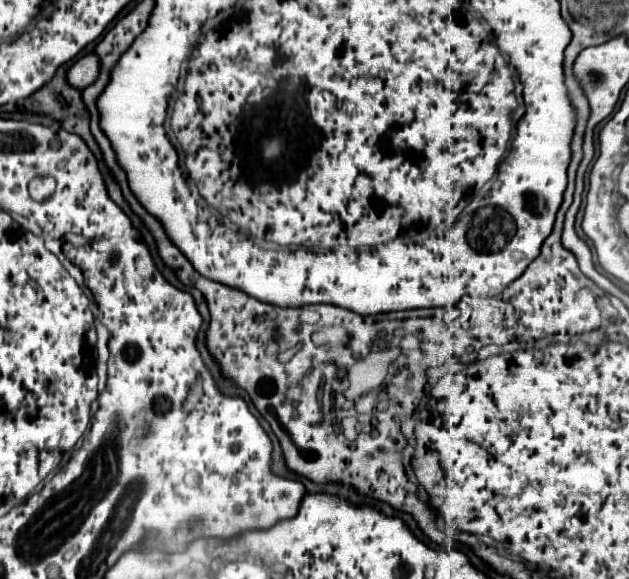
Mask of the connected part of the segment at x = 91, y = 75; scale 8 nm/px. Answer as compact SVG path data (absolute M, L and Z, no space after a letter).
M90 53L90 55L84 55L80 57L68 71L68 83L78 87L78 89L86 89L88 85L92 85L98 75L100 75L100 57L96 53Z

